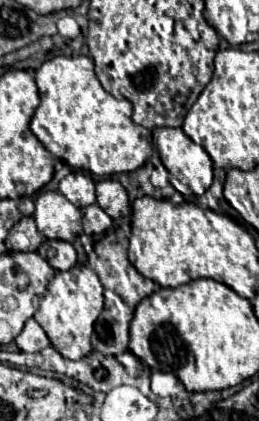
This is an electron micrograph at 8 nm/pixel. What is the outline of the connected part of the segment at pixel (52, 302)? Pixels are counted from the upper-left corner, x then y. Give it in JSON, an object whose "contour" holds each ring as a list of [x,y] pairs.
{"contour":[[[75,265],[69,271],[57,271],[41,297],[33,319],[45,329],[51,345],[67,359],[81,359],[91,351],[93,323],[103,309],[103,285],[95,271],[85,265]]]}

